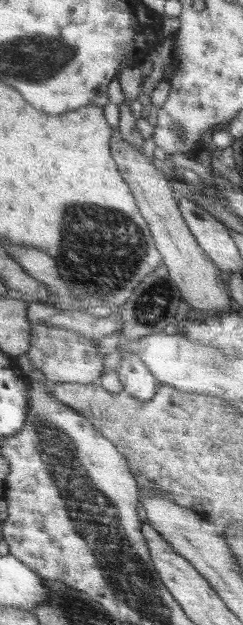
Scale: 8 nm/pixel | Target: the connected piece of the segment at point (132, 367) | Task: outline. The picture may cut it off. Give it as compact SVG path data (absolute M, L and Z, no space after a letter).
M139 355L123 357L116 372L123 385L123 391L129 392L133 398L141 402L147 402L153 398L157 380Z

